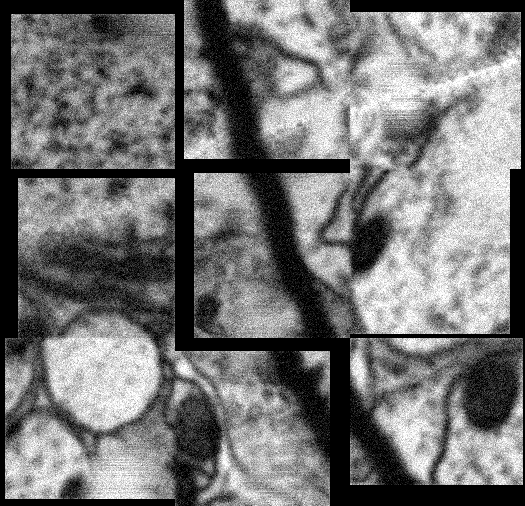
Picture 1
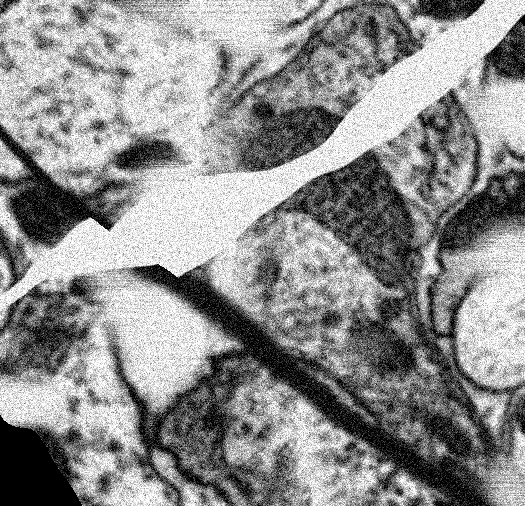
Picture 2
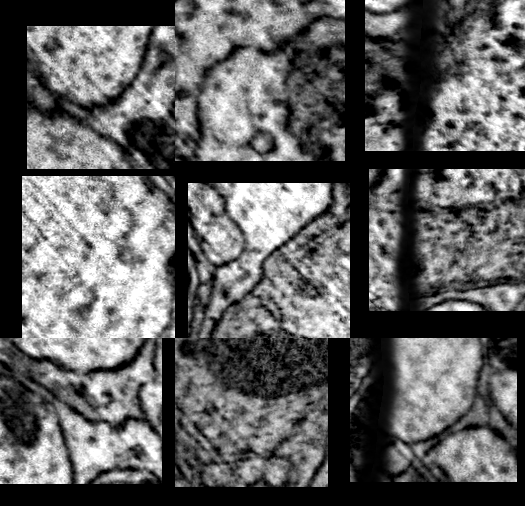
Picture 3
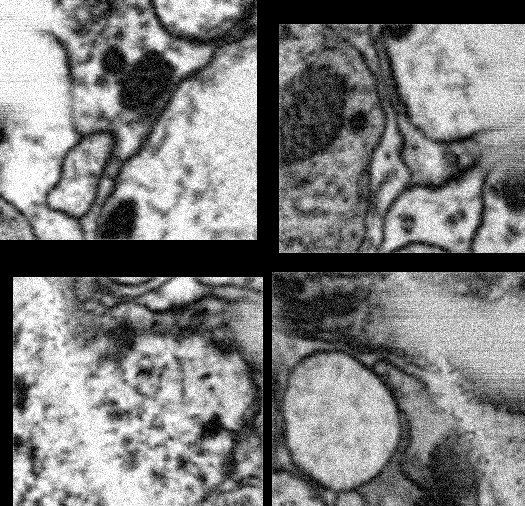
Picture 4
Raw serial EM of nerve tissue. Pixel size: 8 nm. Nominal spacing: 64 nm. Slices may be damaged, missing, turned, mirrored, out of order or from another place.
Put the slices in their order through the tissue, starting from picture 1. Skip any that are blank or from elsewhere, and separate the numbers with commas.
1, 4, 2, 3

